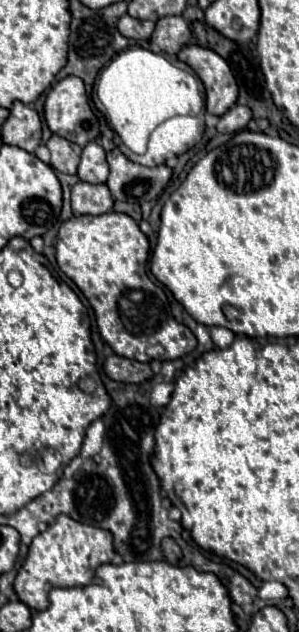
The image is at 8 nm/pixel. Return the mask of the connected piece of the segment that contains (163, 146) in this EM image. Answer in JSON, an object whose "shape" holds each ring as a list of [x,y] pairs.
{"shape":[[[176,116],[166,122],[162,122],[150,136],[148,140],[148,150],[142,156],[136,156],[134,152],[126,150],[120,146],[122,154],[130,158],[136,164],[144,166],[154,166],[154,164],[164,164],[172,156],[180,156],[186,150],[190,150],[194,144],[200,142],[204,130],[204,120],[202,118],[192,118],[192,116]]]}

